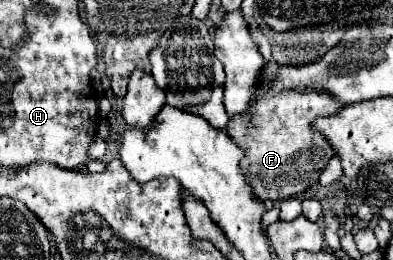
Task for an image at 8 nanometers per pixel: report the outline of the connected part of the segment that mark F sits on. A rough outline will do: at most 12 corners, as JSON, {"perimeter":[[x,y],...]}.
{"perimeter":[[270,90],[226,126],[260,200],[318,182],[336,154],[314,128],[344,104]]}

